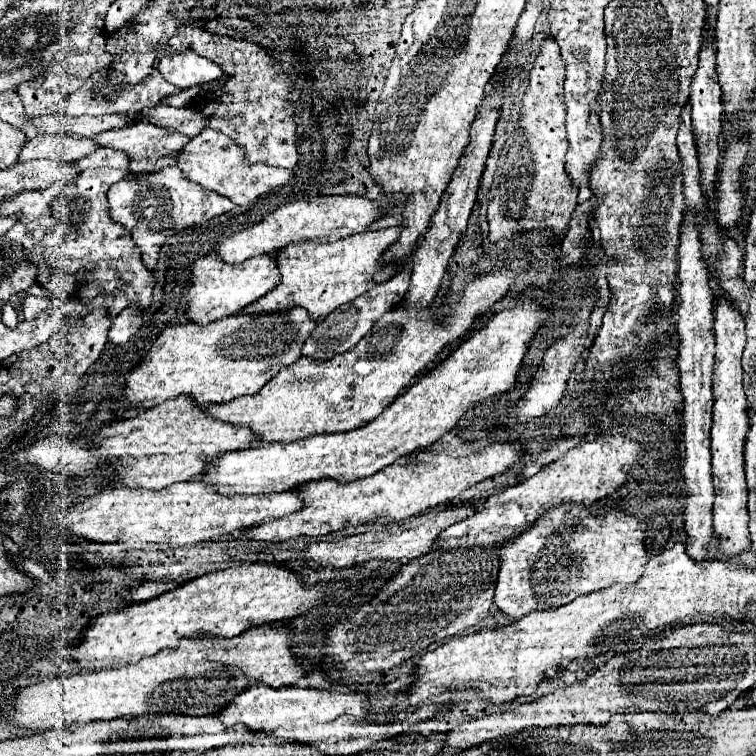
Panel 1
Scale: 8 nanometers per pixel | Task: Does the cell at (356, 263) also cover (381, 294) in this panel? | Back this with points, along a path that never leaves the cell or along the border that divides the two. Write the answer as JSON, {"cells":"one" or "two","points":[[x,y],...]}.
{"cells":"two","points":[[318,321],[326,317],[326,315],[333,313],[334,309],[361,297],[364,293],[370,291],[372,287],[386,283],[401,268]]}

